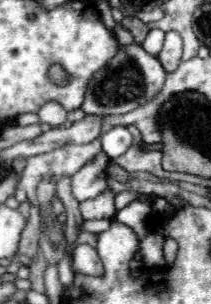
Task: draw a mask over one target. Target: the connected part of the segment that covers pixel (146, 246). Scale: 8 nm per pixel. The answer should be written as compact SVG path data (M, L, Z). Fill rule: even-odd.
M151 232L147 238L141 240L139 254L147 268L165 268L163 266L163 244L165 244L165 238L157 232Z

